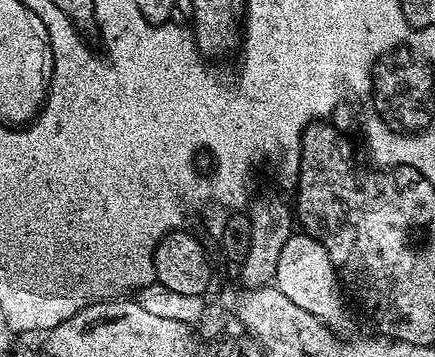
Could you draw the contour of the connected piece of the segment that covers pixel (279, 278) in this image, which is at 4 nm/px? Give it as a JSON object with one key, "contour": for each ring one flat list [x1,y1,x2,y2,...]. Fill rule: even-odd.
{"contour":[[294,232,283,244,275,284,279,291,283,291,283,295,287,295,287,299,291,299,291,303,303,307,303,311,311,311,315,319,319,319,330,329,341,331,348,323,345,301,341,298,343,286,338,278,337,268,331,263,327,251,308,233]]}

